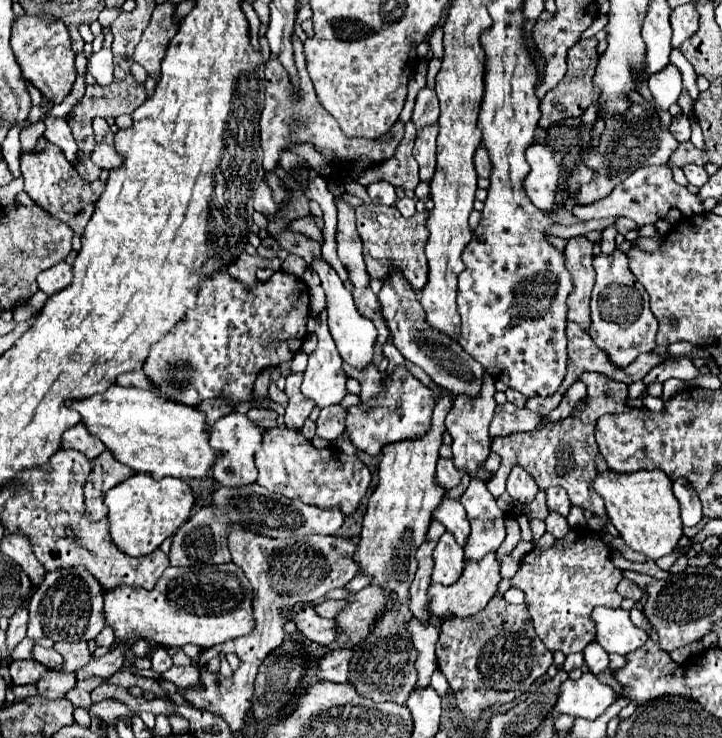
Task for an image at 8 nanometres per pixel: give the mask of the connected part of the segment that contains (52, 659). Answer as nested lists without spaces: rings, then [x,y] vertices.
[[[34,645],[32,659],[38,661],[38,663],[42,663],[42,665],[46,665],[46,667],[54,667],[54,665],[62,663],[62,657],[54,649],[44,649],[40,645]]]

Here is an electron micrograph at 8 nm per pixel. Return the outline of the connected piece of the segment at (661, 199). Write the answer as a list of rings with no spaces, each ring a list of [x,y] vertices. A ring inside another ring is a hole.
[[[658,165],[658,167],[642,167],[634,171],[626,181],[618,183],[608,197],[586,207],[574,207],[574,217],[578,217],[580,221],[602,219],[602,217],[628,217],[638,225],[646,225],[666,217],[666,213],[672,207],[676,207],[686,217],[704,213],[704,207],[702,207],[702,201],[698,201],[698,195],[692,195],[686,187],[678,185],[672,179],[672,169],[668,165]]]

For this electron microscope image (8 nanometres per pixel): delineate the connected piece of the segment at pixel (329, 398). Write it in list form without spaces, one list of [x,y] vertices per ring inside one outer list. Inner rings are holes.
[[[326,309],[320,315],[319,324],[310,324],[313,333],[318,335],[318,347],[308,357],[308,367],[304,371],[302,393],[316,401],[318,407],[336,405],[346,395],[346,373],[342,371],[342,359],[330,337]]]

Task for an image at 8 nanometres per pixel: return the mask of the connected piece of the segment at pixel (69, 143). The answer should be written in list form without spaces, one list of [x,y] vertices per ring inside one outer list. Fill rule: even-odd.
[[[46,117],[46,133],[44,135],[50,143],[54,143],[66,155],[70,165],[76,163],[78,147],[76,147],[76,141],[74,141],[72,131],[64,117]]]

